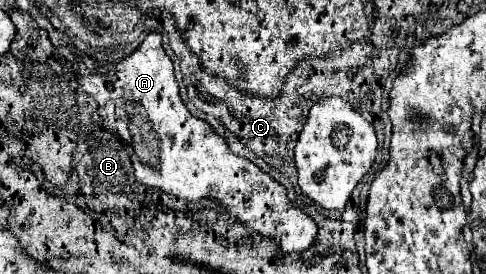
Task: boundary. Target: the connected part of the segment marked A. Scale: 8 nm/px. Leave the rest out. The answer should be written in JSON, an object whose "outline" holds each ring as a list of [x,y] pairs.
{"outline":[[[54,28],[46,32],[54,48],[72,64],[84,92],[98,102],[104,128],[124,142],[140,184],[188,202],[200,202],[202,198],[214,200],[246,228],[264,238],[274,238],[284,254],[304,252],[318,240],[316,222],[288,202],[282,184],[262,172],[254,162],[232,154],[226,140],[208,122],[188,112],[178,94],[172,60],[160,44],[162,34],[148,34],[128,58],[102,66],[76,50],[64,32]]]}

